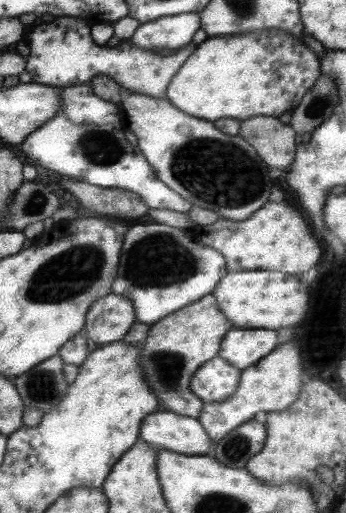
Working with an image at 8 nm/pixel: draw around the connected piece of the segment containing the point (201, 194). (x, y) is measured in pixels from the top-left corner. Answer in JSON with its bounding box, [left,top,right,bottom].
[123,93,273,221]

